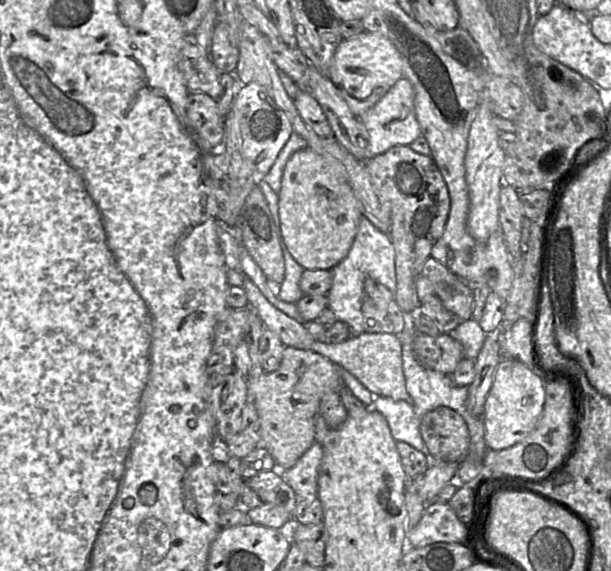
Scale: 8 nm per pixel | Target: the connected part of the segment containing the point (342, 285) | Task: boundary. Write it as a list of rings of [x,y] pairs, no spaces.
[[[362,216],[347,256],[332,268],[331,272],[332,285],[327,293],[328,308],[335,314],[336,321],[342,321],[348,325],[351,336],[358,336],[364,332],[362,302],[365,280],[372,278],[387,287],[393,295],[396,292],[395,250],[389,235],[382,233]]]

